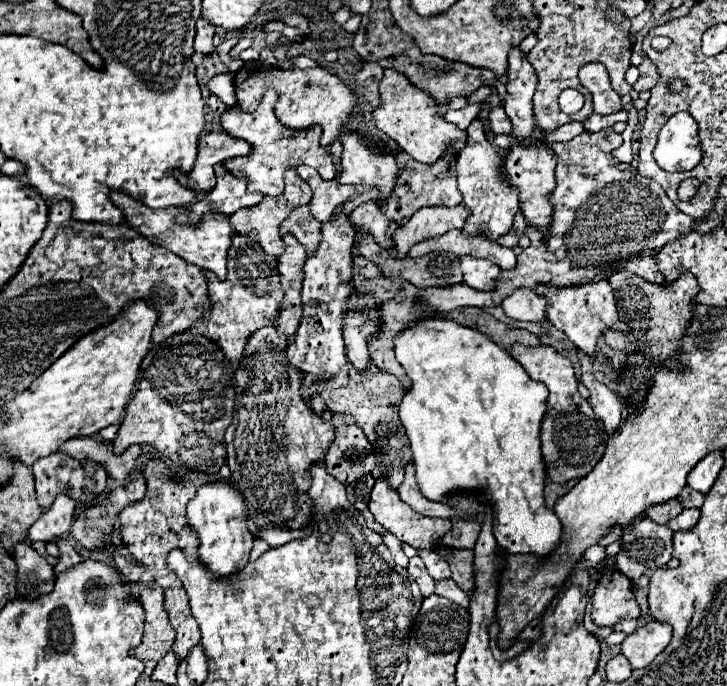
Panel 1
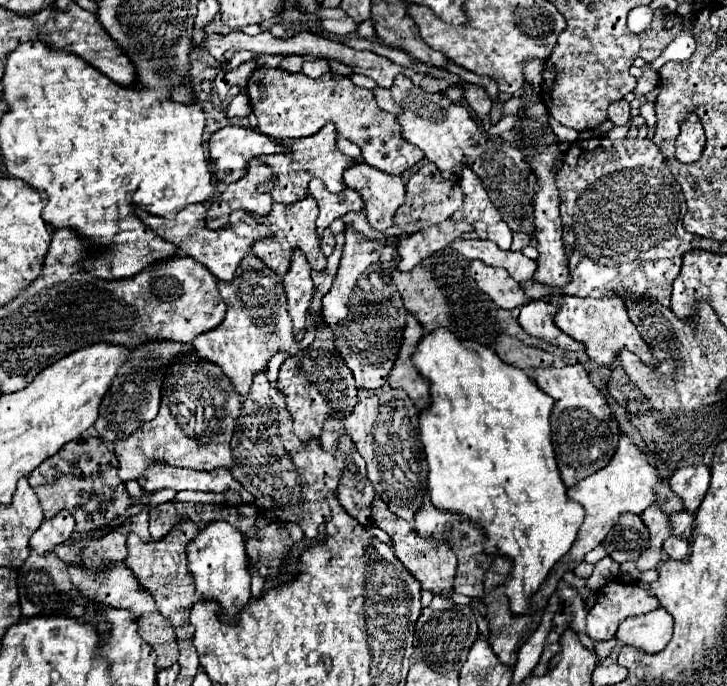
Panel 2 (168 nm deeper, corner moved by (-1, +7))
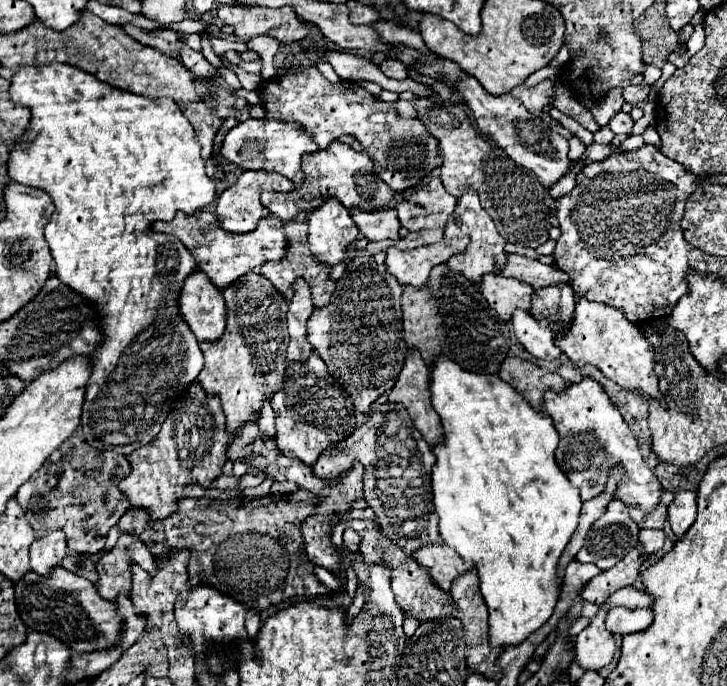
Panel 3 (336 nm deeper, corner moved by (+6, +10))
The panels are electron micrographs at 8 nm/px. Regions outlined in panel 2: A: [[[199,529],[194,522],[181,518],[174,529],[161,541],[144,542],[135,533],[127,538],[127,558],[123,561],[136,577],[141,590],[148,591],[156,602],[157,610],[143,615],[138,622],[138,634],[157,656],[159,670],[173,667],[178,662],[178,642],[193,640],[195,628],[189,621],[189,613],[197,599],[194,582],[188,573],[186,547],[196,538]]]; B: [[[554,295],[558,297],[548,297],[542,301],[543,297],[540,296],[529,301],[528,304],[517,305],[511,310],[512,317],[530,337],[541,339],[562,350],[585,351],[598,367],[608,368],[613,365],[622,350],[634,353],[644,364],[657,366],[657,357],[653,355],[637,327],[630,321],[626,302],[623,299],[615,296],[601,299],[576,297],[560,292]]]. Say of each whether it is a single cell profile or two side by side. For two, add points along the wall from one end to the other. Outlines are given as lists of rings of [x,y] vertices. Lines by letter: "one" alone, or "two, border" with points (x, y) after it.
A: two, border (157, 610), (174, 629), (173, 633), (177, 642)
B: two, border (547, 300), (557, 307), (553, 316), (554, 323), (580, 342), (585, 350)

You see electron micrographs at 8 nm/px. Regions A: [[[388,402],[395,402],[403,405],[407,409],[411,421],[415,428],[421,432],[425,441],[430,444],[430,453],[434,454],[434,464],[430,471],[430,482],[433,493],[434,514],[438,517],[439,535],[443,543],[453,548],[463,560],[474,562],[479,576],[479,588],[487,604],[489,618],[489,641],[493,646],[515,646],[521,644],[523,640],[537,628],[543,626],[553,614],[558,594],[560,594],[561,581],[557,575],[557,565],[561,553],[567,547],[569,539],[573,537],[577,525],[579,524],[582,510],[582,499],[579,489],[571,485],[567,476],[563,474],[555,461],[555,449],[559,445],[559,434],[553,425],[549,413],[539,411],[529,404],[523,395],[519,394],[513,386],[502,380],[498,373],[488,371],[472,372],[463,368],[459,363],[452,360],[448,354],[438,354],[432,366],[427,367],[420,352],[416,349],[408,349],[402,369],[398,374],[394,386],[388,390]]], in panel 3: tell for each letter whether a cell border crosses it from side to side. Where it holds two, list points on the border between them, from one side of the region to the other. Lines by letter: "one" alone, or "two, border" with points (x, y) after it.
A: two, border (430, 367), (428, 382), (430, 402), (439, 417), (441, 426), (441, 438), (430, 446)

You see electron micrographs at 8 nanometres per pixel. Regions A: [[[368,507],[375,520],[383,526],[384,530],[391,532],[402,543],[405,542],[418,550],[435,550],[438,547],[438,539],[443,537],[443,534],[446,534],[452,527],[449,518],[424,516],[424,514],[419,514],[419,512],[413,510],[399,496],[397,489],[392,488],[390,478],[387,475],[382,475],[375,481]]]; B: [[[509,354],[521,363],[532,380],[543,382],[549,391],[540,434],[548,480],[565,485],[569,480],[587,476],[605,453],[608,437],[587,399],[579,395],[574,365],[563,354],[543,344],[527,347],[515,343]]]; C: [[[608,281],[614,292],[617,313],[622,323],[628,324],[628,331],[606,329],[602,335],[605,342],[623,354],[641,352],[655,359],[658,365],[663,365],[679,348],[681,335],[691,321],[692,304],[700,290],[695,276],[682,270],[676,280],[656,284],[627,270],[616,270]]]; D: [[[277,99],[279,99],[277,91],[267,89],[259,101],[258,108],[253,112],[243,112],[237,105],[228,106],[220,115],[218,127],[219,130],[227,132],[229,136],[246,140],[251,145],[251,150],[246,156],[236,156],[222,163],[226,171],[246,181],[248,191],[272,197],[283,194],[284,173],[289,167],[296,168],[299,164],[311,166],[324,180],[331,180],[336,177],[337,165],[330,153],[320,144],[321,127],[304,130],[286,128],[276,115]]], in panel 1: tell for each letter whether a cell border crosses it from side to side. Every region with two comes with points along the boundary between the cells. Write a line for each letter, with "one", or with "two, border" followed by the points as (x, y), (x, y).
A: one
B: one
C: one
D: one

